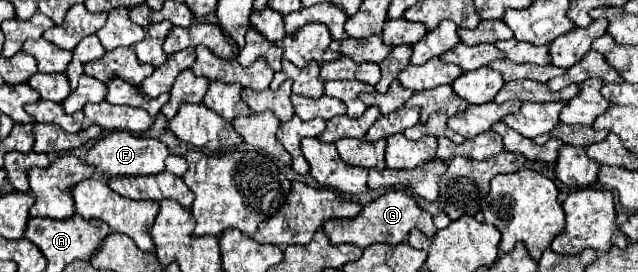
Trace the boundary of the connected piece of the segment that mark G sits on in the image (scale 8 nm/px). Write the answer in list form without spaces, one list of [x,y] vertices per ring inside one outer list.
[[[389,191],[385,195],[381,195],[379,199],[367,203],[363,207],[363,211],[351,219],[351,221],[327,221],[327,225],[323,225],[323,231],[329,237],[331,245],[341,245],[341,243],[351,243],[357,245],[361,249],[373,245],[373,243],[387,243],[387,245],[399,245],[405,241],[405,237],[409,235],[411,229],[419,229],[425,237],[435,237],[435,225],[433,225],[433,217],[429,213],[425,213],[423,209],[417,207],[415,199],[409,197],[405,191]]]

